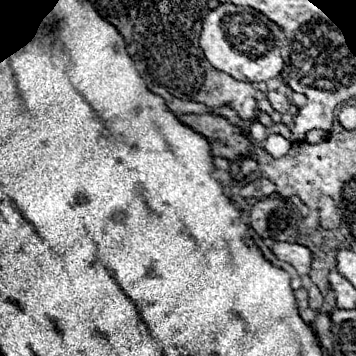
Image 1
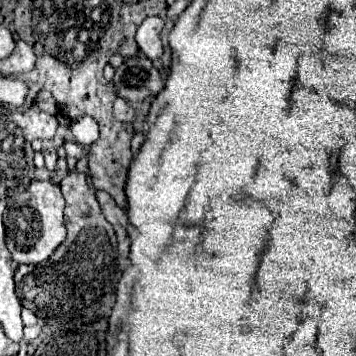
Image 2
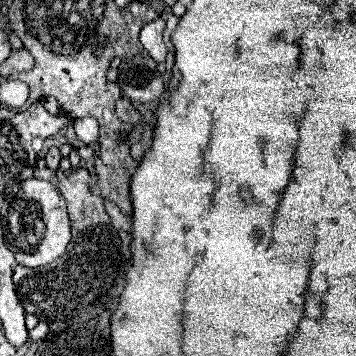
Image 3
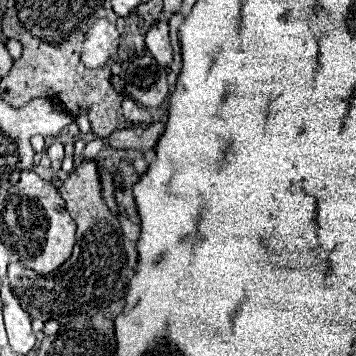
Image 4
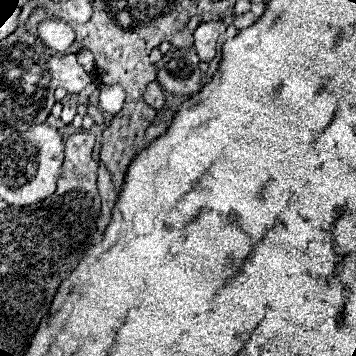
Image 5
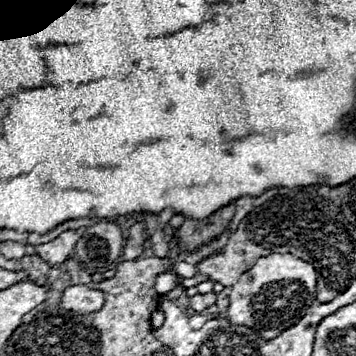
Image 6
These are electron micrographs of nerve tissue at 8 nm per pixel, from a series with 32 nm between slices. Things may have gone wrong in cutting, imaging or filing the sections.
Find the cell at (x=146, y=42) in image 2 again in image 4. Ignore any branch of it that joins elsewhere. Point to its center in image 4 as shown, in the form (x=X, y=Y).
(x=158, y=40)

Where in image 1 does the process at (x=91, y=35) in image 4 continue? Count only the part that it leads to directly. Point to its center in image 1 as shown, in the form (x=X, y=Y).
(x=329, y=217)

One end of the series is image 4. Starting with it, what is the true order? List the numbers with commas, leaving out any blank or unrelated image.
4, 6, 1, 3, 5, 2

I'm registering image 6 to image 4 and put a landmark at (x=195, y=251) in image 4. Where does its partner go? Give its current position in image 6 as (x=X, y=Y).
(x=240, y=136)

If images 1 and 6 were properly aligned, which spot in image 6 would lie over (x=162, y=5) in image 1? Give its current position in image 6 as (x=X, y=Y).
(x=341, y=238)

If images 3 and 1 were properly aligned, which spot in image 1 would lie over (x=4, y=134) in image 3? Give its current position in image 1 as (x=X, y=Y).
(x=329, y=81)

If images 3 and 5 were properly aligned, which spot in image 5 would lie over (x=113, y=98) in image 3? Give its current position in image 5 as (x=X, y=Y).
(x=148, y=79)

